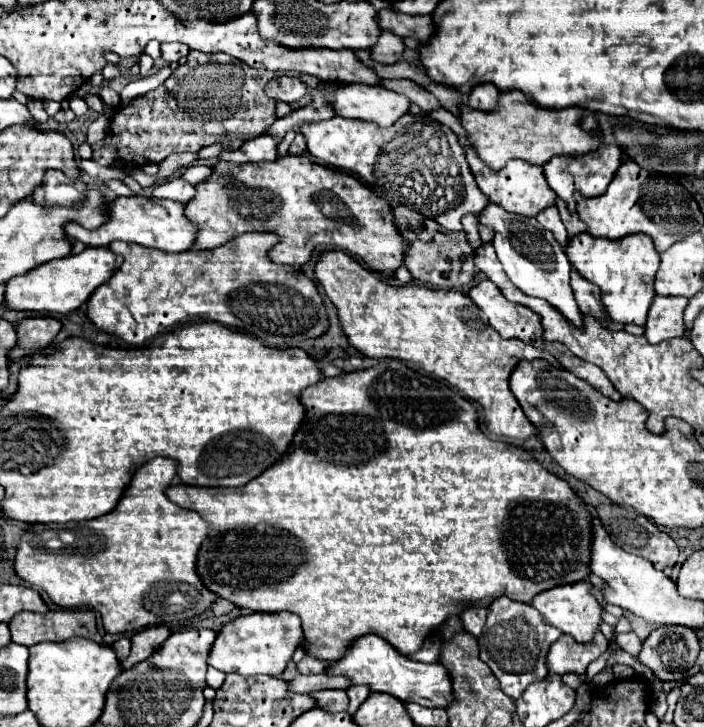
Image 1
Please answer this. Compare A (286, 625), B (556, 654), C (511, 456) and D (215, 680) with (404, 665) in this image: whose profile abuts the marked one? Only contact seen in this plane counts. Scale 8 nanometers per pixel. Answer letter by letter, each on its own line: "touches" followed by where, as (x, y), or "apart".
A: apart
B: apart
C: touches (377, 637)
D: apart

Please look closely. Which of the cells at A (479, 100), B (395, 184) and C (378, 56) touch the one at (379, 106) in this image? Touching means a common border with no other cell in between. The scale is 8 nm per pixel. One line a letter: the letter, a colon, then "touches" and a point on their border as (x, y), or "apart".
A: apart
B: touches (371, 121)
C: apart

